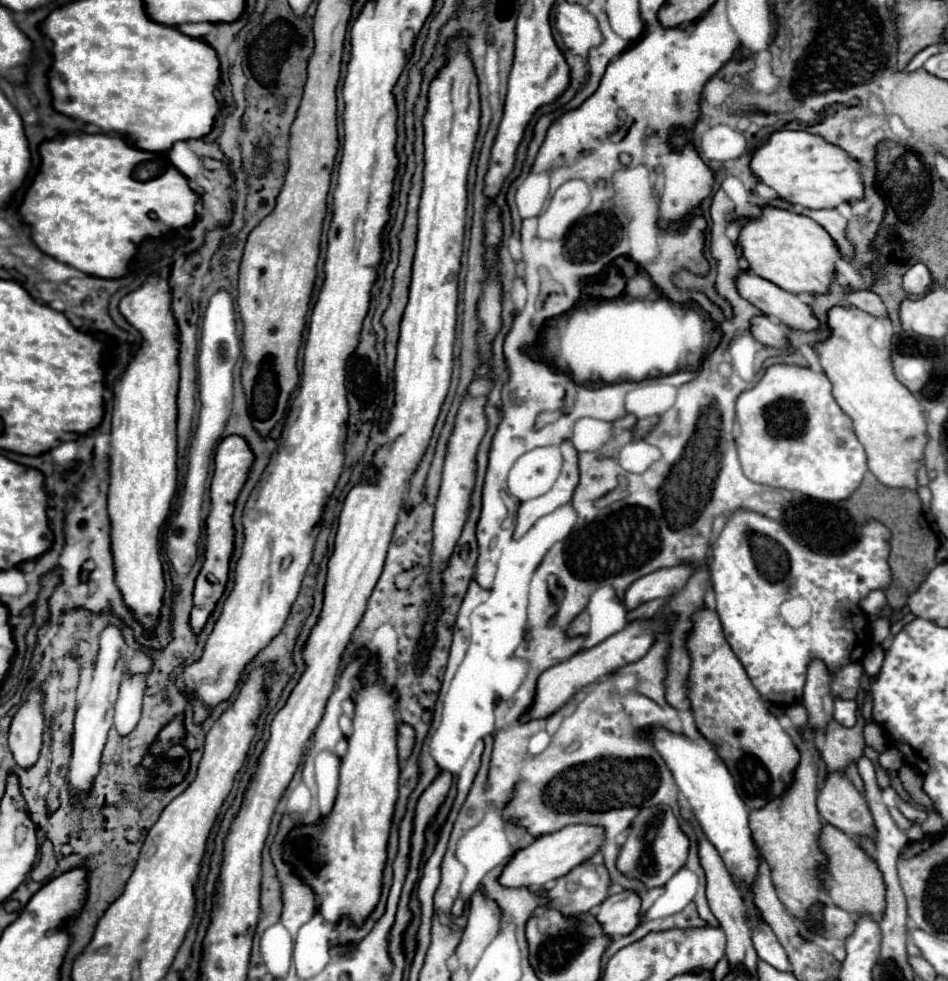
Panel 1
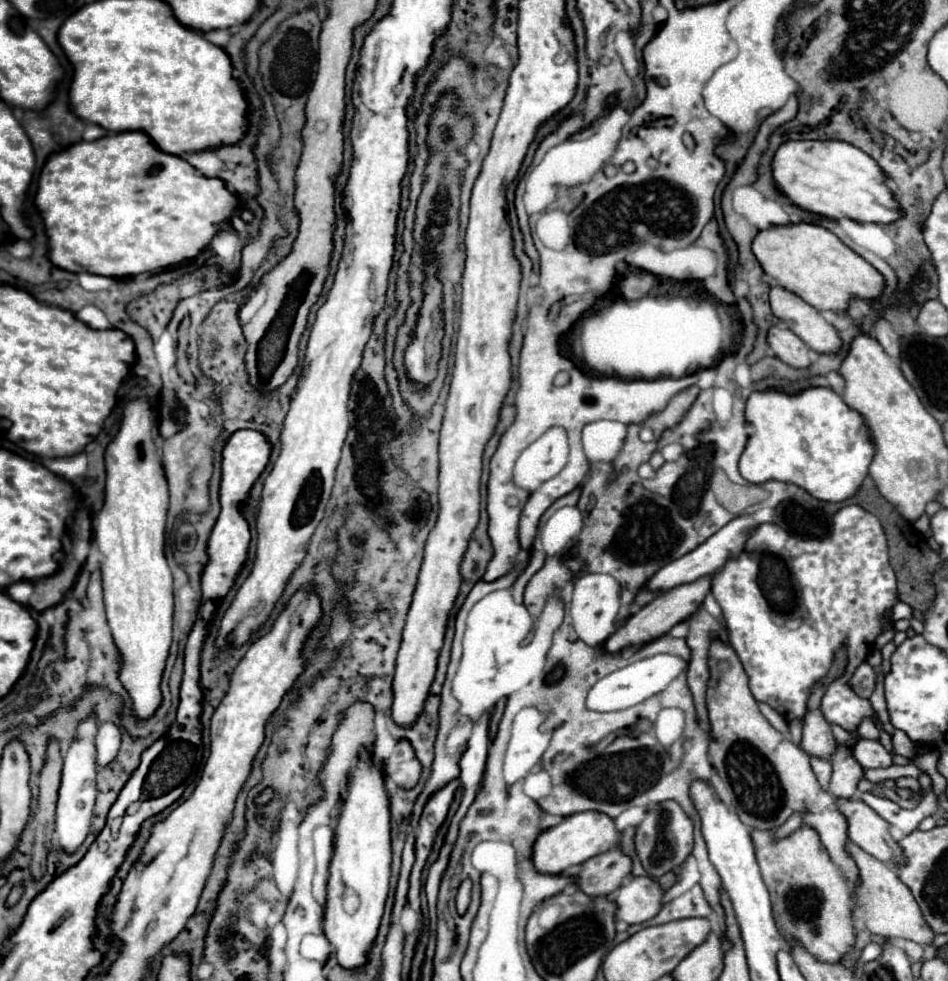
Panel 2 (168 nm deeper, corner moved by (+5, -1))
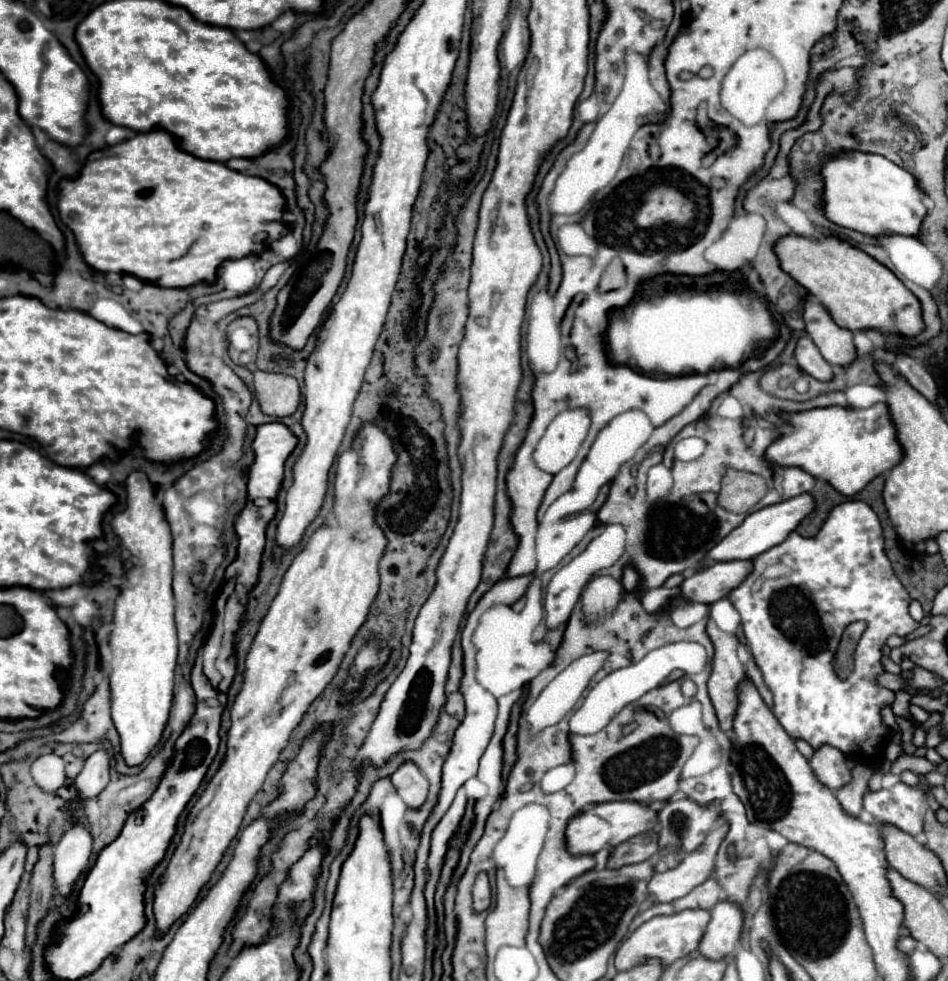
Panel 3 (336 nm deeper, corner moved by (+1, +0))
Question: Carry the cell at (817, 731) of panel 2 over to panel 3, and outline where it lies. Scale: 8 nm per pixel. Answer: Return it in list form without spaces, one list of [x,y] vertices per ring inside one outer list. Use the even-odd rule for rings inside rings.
[[[829,744],[819,746],[809,762],[811,762],[811,768],[813,768],[815,776],[825,786],[829,786],[831,790],[841,788],[843,784],[847,784],[851,780],[851,772],[845,766],[843,752],[833,748],[833,746],[829,746]]]

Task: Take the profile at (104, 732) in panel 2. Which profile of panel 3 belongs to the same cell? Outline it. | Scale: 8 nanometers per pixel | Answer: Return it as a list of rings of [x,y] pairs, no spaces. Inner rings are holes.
[[[97,750],[87,758],[85,768],[75,780],[79,798],[93,798],[107,786],[107,782],[109,782],[109,754],[107,750]]]

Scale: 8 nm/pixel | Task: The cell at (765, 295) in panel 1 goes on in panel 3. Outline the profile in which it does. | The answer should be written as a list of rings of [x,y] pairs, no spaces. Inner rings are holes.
[[[811,296],[805,298],[803,308],[805,332],[819,348],[821,356],[833,366],[845,366],[855,358],[855,344],[851,330],[839,328],[827,310]]]

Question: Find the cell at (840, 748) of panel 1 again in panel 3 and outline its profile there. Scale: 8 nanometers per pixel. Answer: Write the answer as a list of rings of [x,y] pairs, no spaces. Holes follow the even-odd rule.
[[[857,764],[851,770],[851,782],[841,786],[835,796],[841,802],[843,810],[851,816],[859,816],[861,808],[863,808],[863,796],[869,790],[869,778],[873,774],[873,768],[867,764]]]

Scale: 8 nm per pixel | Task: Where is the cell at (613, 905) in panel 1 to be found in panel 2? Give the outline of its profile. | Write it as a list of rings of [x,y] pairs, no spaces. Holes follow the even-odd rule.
[[[633,877],[615,895],[617,919],[633,925],[655,917],[663,907],[663,895],[665,889],[655,879]]]

